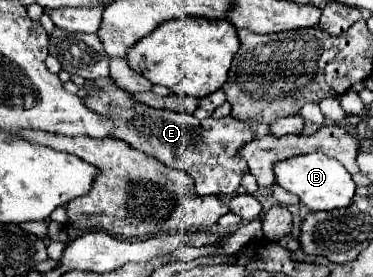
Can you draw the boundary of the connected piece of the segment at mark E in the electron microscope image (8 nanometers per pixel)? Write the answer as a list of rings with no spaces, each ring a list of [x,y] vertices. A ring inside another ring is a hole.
[[[104,79],[104,83],[90,83],[80,95],[84,97],[84,103],[94,111],[112,115],[116,119],[116,135],[114,135],[116,139],[126,141],[134,149],[152,155],[154,159],[162,161],[168,167],[188,173],[196,183],[198,195],[236,193],[236,189],[240,187],[240,179],[248,169],[236,155],[236,151],[244,143],[258,139],[260,135],[266,135],[268,133],[266,123],[244,123],[234,119],[232,115],[222,119],[208,117],[198,121],[194,115],[182,111],[160,111],[136,103],[124,89],[114,85],[116,83],[112,79]],[[92,89],[100,89],[102,93],[96,95]]]

